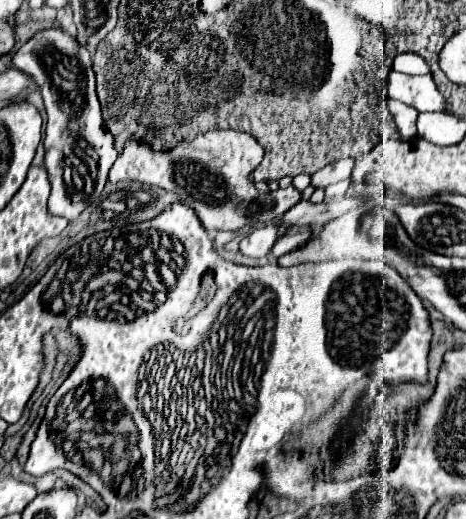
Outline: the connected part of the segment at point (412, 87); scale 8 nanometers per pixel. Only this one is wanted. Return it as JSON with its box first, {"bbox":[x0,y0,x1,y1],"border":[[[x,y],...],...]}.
{"bbox":[387,71,445,111],"border":[[[391,71],[387,77],[389,97],[413,105],[417,111],[445,111],[445,99],[437,91],[431,75],[409,77],[399,71]]]}

